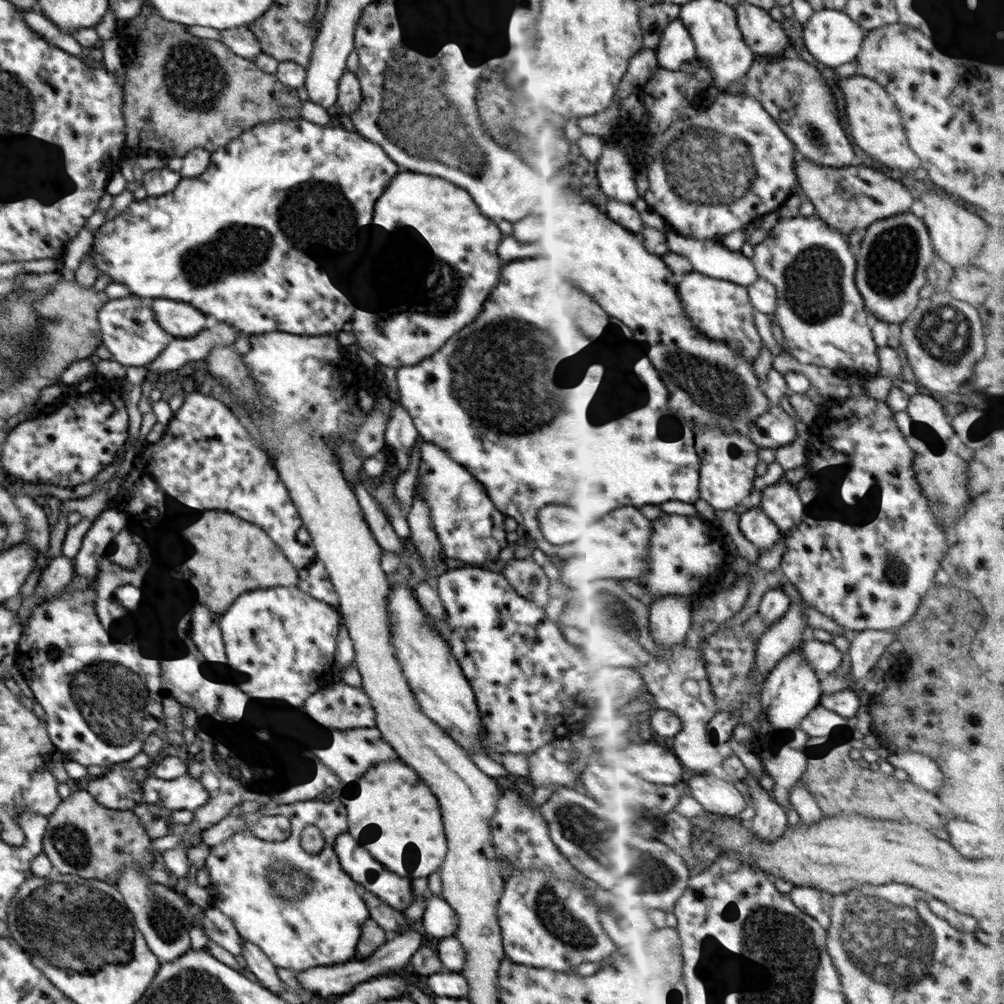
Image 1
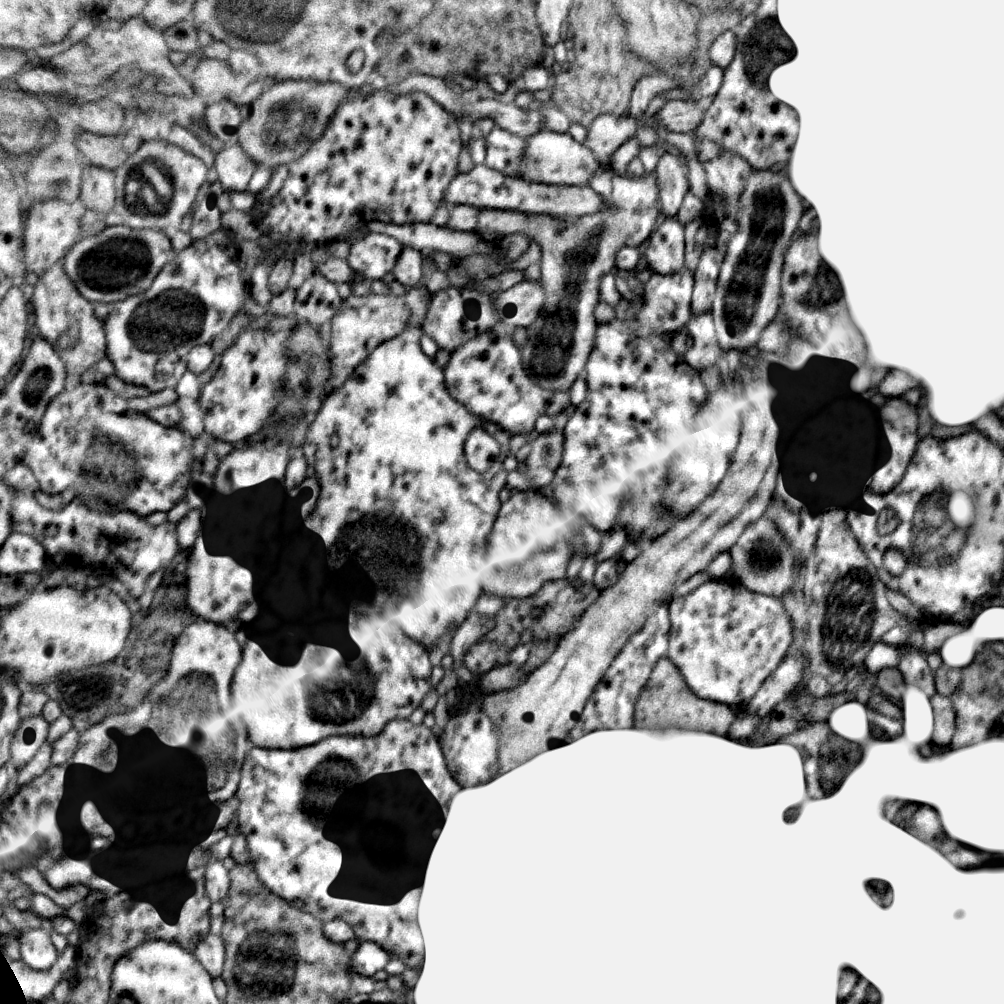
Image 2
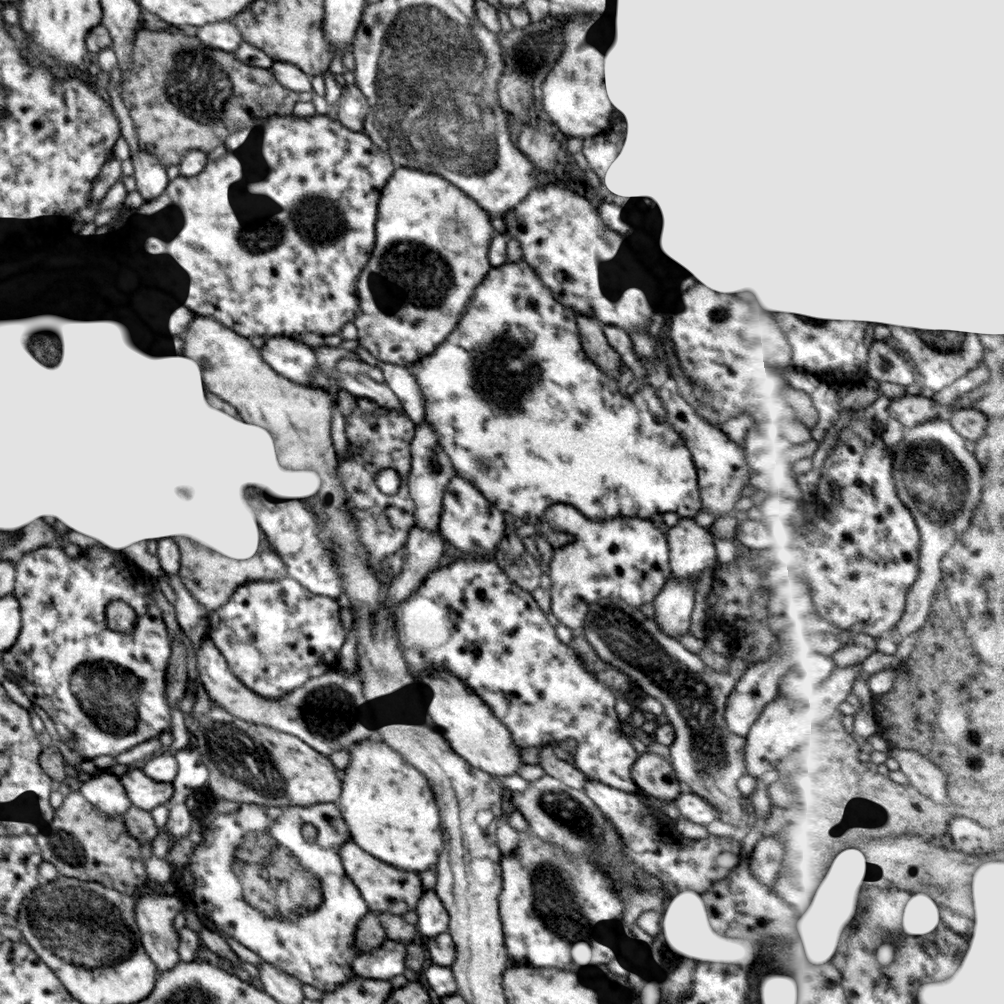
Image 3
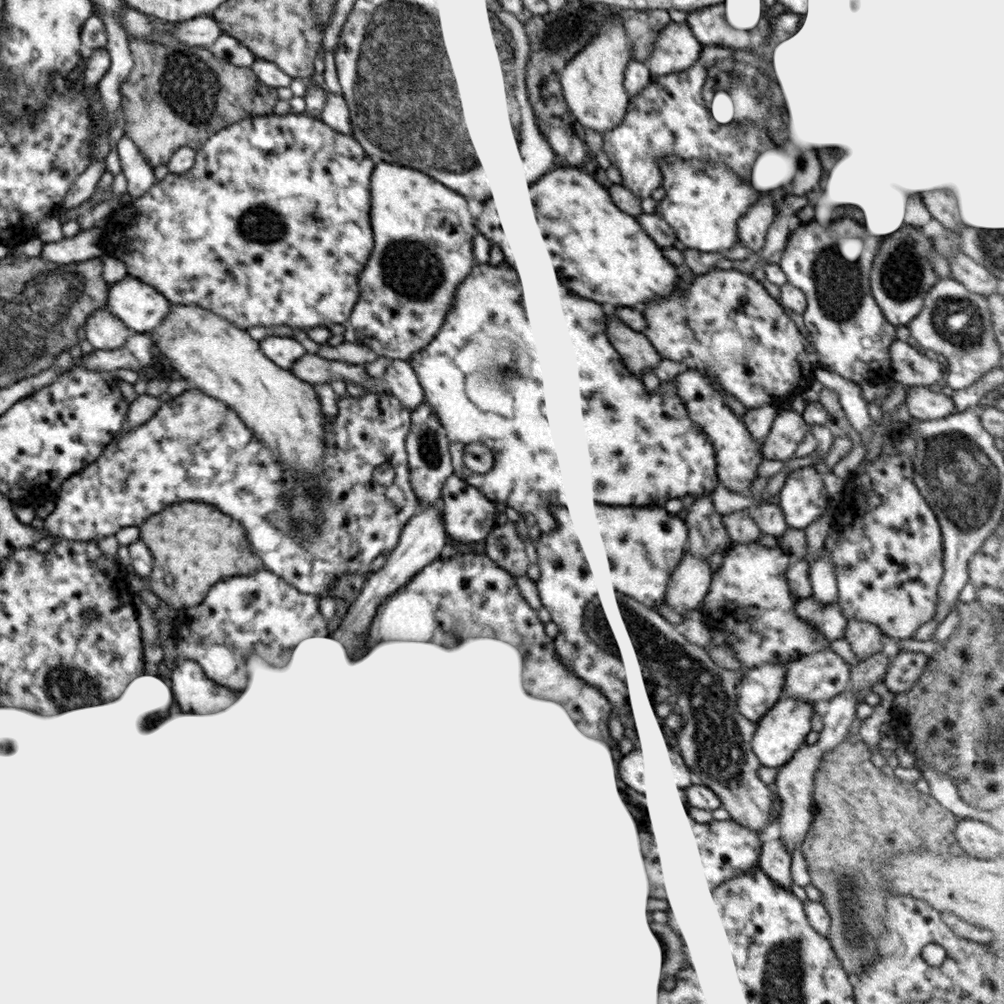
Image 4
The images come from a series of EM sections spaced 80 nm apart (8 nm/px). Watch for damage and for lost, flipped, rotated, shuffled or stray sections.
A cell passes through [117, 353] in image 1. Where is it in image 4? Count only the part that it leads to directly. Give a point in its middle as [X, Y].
[104, 332]

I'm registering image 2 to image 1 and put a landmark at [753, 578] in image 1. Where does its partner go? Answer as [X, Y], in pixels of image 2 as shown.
[457, 243]

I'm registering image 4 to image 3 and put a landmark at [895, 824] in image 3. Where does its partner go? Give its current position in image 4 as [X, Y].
[905, 828]

